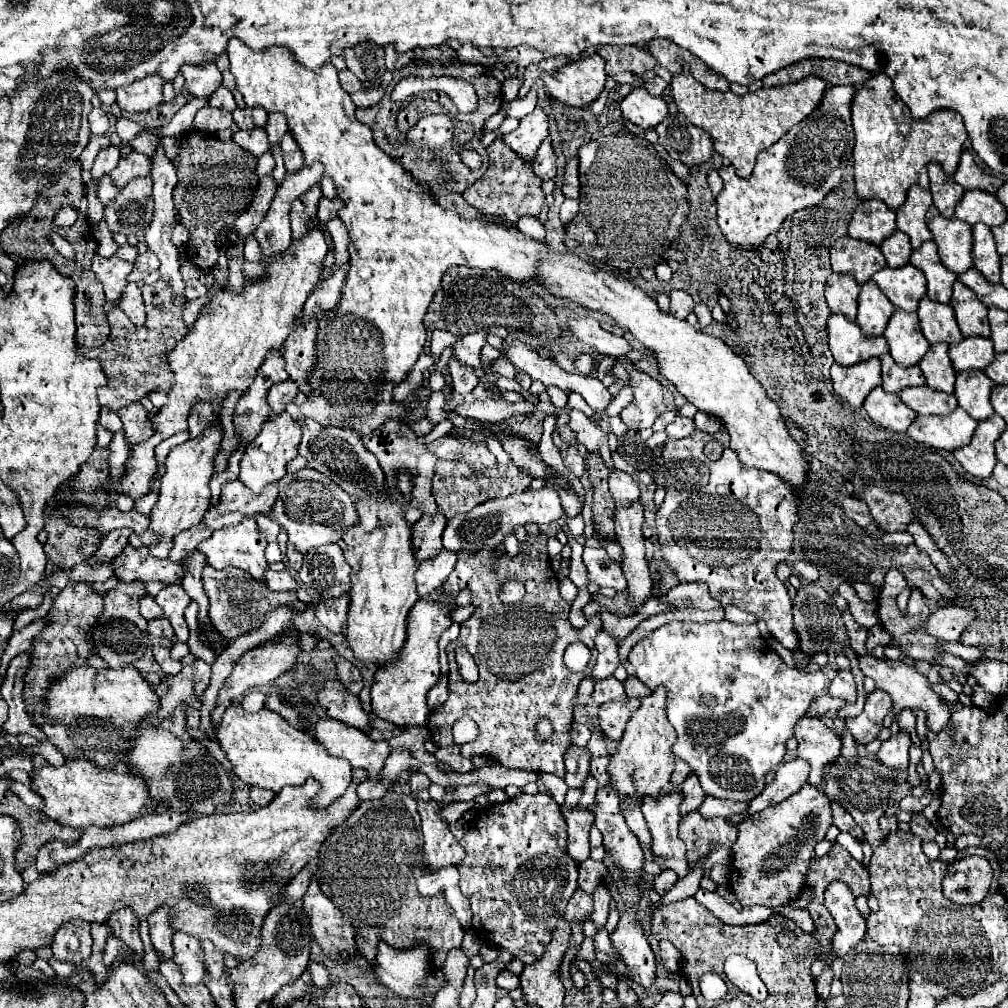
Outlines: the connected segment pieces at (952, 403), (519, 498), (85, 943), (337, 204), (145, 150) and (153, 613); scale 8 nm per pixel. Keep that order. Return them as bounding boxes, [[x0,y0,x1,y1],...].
[[901,386,957,416],[443,488,563,552],[51,920,91,964],[317,198,343,222],[129,128,157,160],[141,596,165,620]]

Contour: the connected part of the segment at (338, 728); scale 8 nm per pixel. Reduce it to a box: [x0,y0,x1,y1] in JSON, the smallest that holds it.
[305,716,389,780]

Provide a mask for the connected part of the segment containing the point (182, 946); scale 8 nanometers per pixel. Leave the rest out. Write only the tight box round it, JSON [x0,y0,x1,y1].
[173,932,205,984]

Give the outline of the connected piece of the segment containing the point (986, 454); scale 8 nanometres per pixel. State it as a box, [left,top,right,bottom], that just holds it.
[955,414,1005,478]

